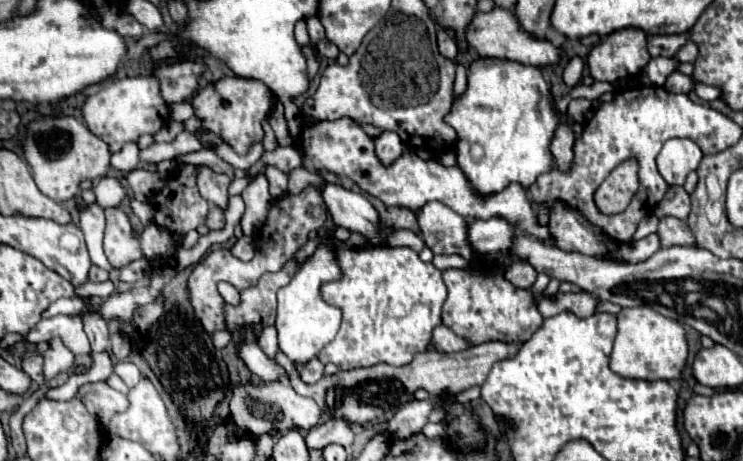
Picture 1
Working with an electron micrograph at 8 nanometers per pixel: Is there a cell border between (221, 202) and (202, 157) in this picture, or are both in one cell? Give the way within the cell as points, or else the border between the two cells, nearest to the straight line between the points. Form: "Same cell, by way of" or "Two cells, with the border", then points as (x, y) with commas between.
Two cells, with the border (199, 167), (210, 168), (210, 170), (213, 170), (214, 172), (226, 174), (226, 176), (229, 176), (233, 179)

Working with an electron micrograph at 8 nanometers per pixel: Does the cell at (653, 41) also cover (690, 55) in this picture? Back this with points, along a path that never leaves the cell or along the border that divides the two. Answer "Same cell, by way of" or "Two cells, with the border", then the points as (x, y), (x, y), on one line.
Two cells, with the border (675, 57), (676, 54), (686, 45), (688, 37)

